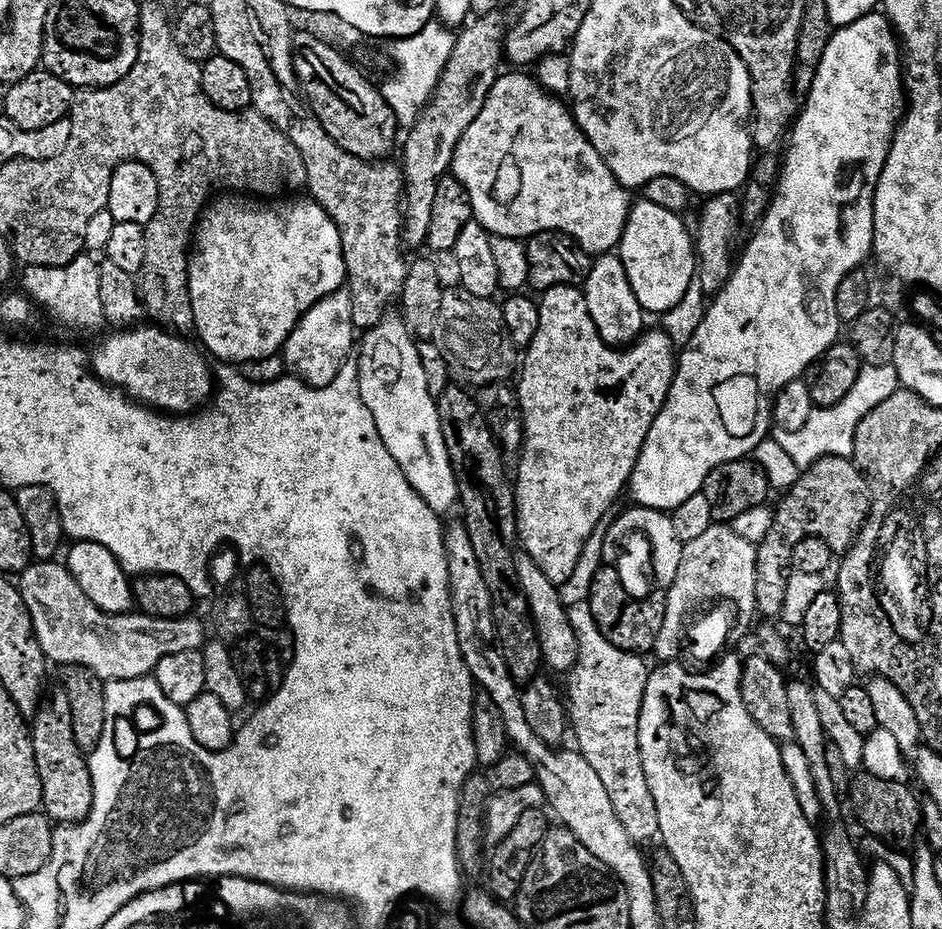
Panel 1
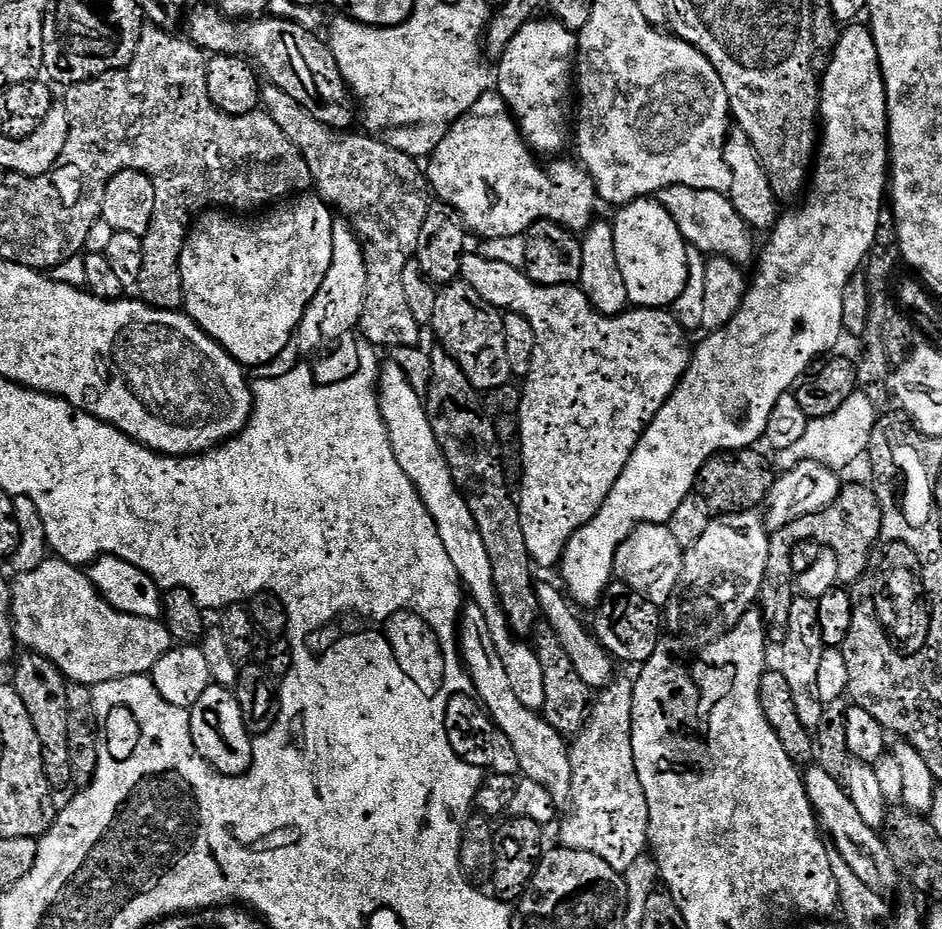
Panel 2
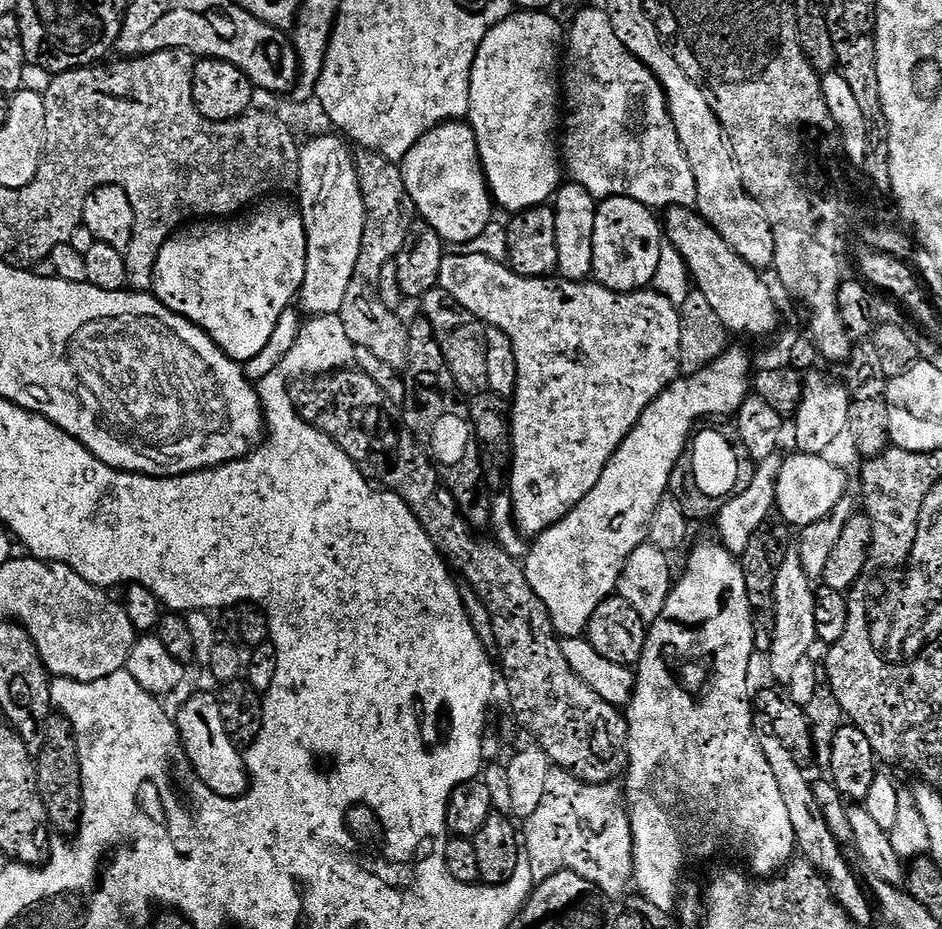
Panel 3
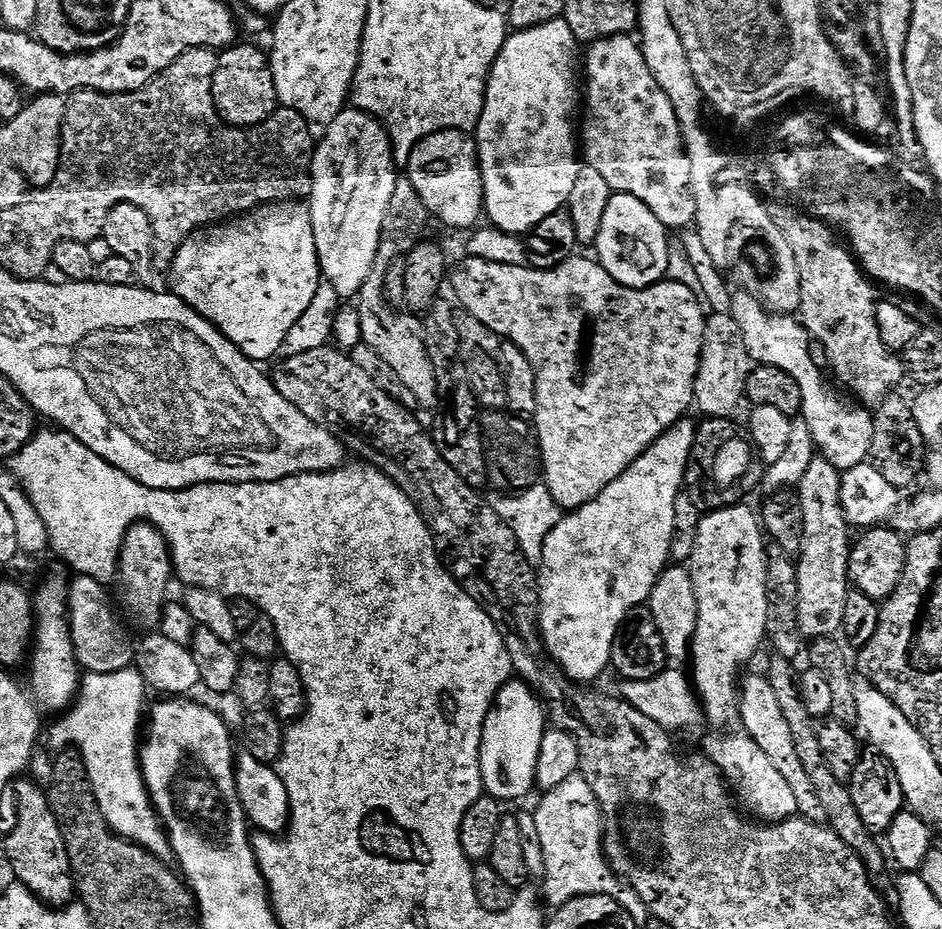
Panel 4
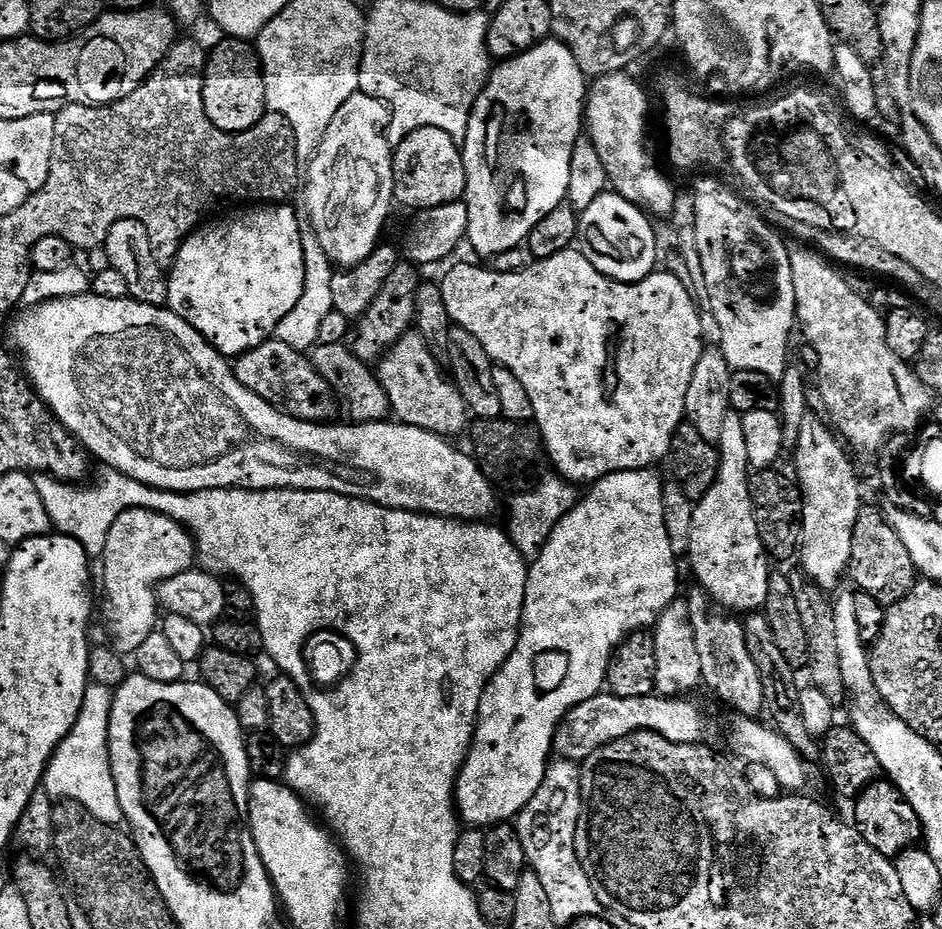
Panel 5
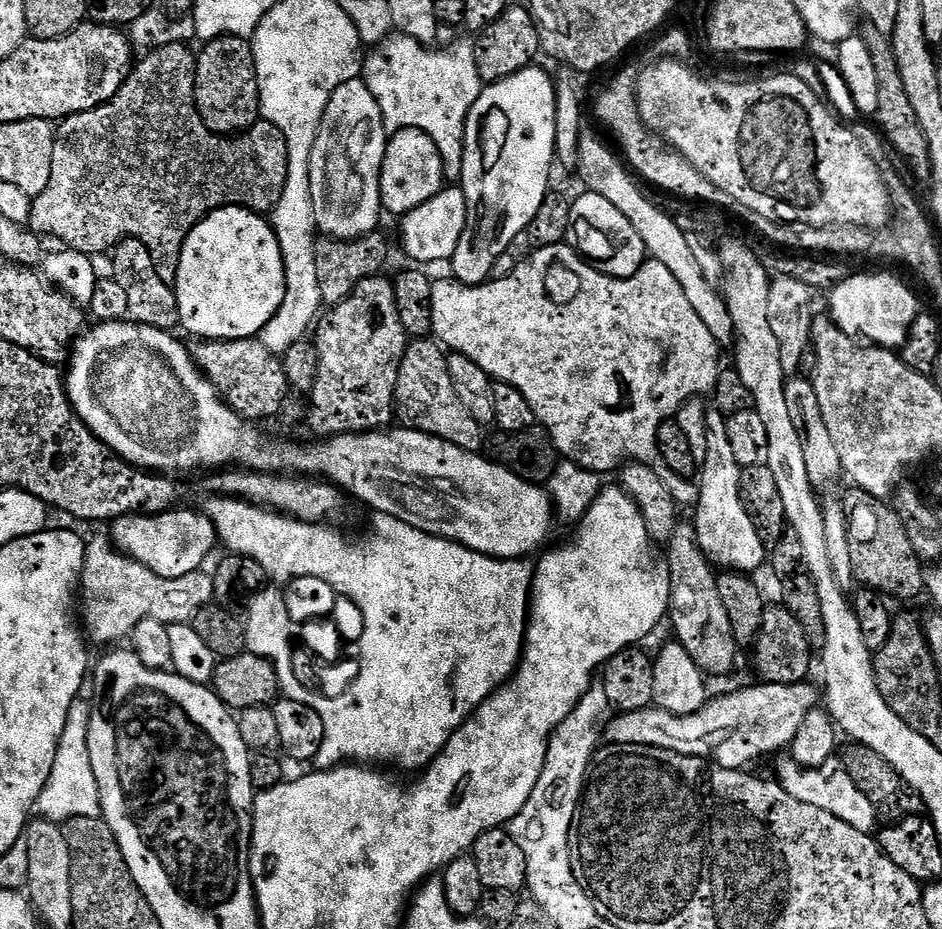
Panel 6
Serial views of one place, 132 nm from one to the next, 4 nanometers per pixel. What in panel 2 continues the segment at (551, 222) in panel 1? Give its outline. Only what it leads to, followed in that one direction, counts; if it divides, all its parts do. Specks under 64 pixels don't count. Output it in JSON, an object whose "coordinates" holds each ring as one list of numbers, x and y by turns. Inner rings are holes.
{"coordinates":[[489,90,482,98,478,98,478,102,470,106,468,113,461,116,440,139,436,151,431,153,427,161,429,164,428,168,426,164,426,180,431,191,435,195,437,192,439,199,460,215,467,231,472,234,477,232,484,236,480,238,485,241,523,236,528,227,537,220,549,220,569,230,587,229,597,215,595,212,596,204,598,205,596,183,592,181,592,177,579,163,571,164,568,160,560,160,564,158,553,159,556,161,545,168,535,159,539,160,524,143,524,137,520,135,520,129,503,98]]}

